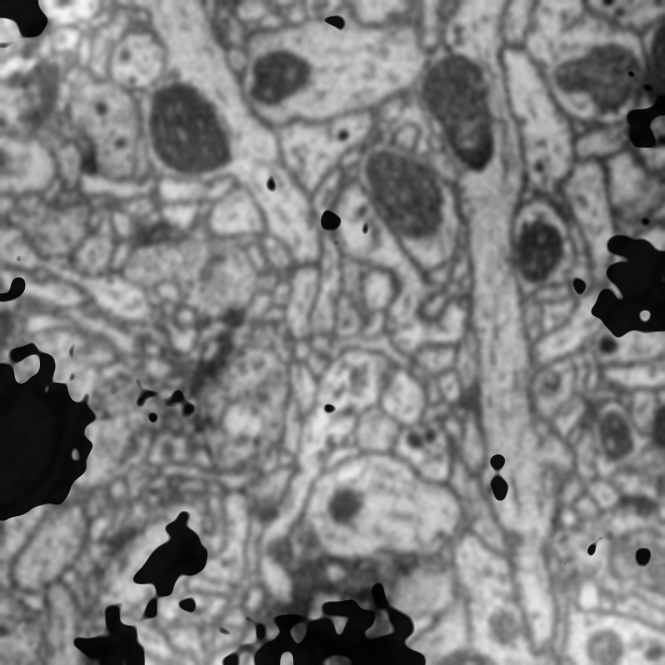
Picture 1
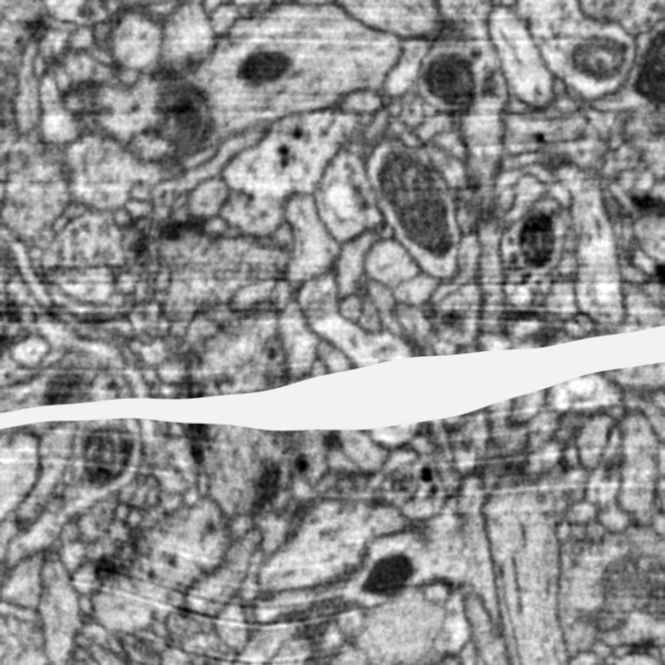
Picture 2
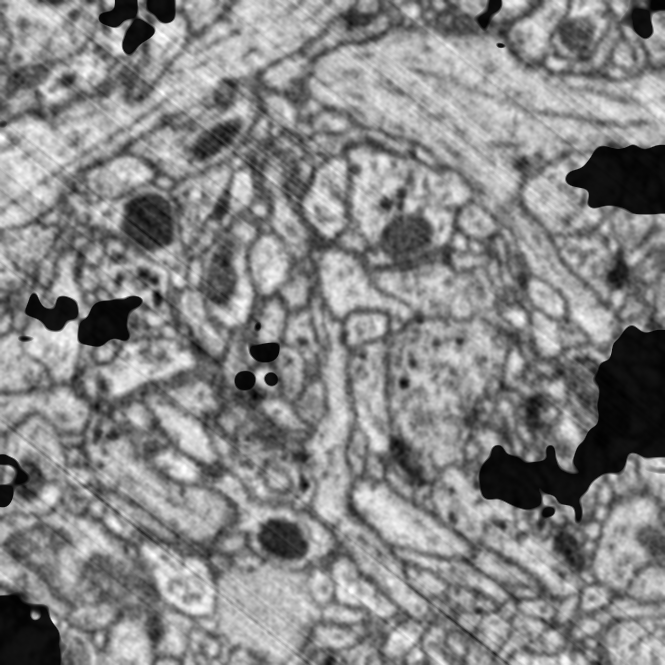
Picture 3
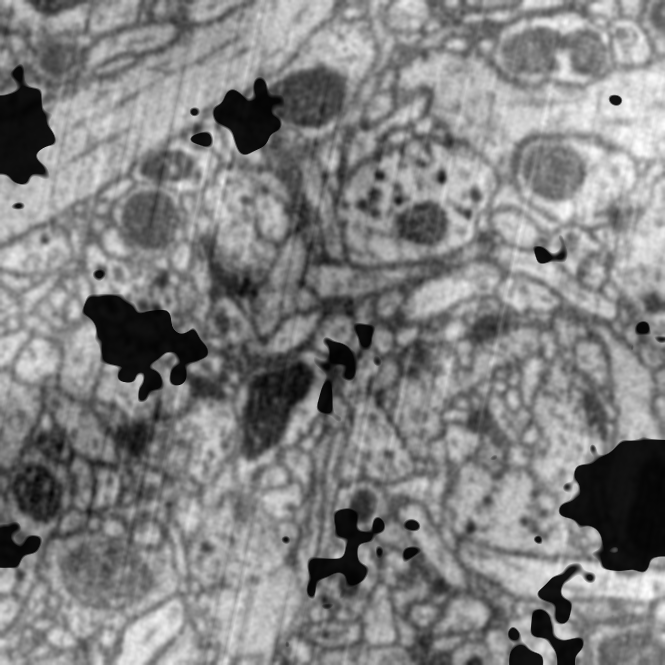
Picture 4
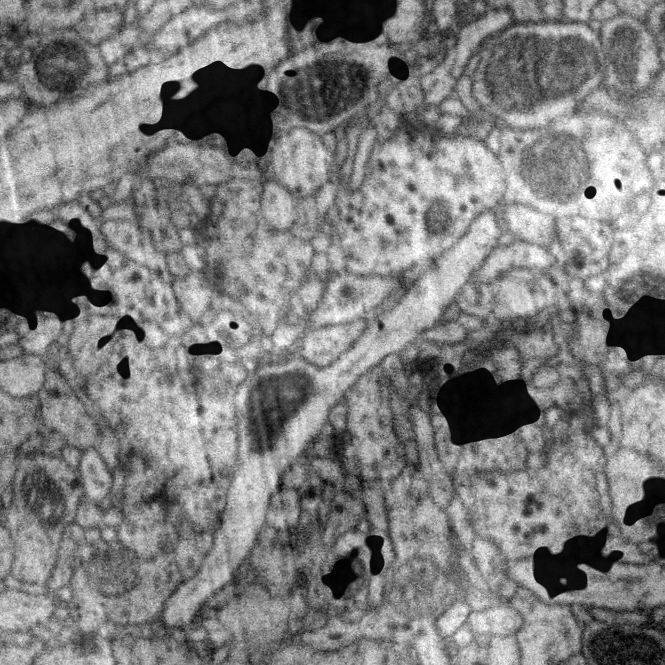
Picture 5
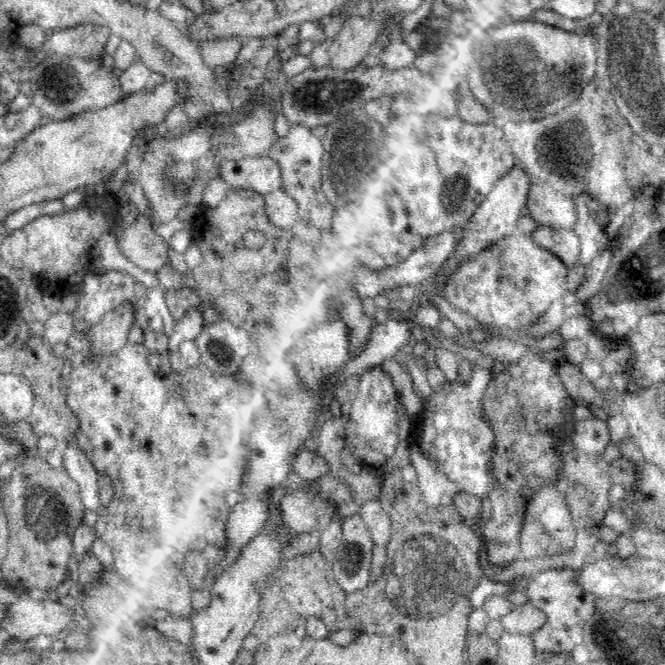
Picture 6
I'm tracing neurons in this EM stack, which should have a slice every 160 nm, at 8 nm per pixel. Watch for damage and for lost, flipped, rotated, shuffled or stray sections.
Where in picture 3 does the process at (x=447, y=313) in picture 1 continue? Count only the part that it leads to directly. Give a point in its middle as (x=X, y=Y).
(x=324, y=205)

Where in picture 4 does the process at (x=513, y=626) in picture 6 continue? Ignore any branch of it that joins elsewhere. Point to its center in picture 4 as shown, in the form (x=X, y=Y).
(x=465, y=612)

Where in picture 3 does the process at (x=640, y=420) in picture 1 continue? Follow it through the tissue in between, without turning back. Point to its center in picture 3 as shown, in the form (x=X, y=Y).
(x=34, y=482)

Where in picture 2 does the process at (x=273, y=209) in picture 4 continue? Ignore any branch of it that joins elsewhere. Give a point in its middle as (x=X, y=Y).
(x=388, y=263)

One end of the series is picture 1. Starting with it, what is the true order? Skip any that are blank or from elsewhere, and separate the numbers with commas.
1, 2, 3, 4, 5, 6

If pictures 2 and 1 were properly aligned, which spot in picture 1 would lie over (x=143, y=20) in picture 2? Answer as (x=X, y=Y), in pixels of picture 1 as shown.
(x=144, y=32)

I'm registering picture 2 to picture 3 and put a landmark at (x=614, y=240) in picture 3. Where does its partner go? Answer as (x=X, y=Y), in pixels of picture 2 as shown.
(x=49, y=227)

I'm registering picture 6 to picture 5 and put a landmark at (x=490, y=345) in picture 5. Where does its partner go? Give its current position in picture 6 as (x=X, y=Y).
(x=496, y=336)

